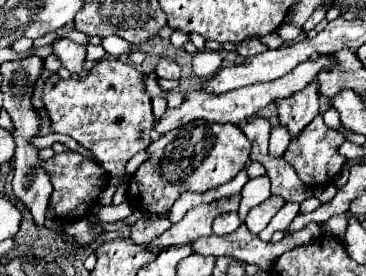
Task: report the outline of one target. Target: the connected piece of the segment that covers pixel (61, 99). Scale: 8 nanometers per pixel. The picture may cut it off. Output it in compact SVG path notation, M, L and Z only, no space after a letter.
M103 58L83 80L63 80L53 74L47 80L41 98L49 112L53 132L61 132L77 140L95 156L99 166L103 166L107 174L111 174L111 182L107 186L109 194L101 194L99 198L101 204L109 206L113 202L115 190L121 186L125 164L139 150L151 144L151 128L155 118L151 110L151 98L145 92L145 74L117 58Z

